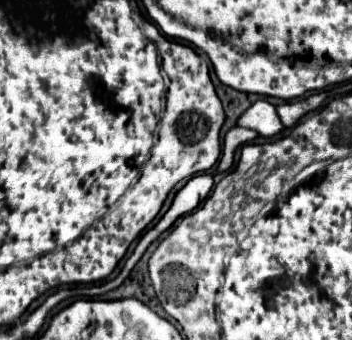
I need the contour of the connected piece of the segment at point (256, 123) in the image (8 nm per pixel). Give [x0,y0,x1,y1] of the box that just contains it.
[238,101,284,137]

